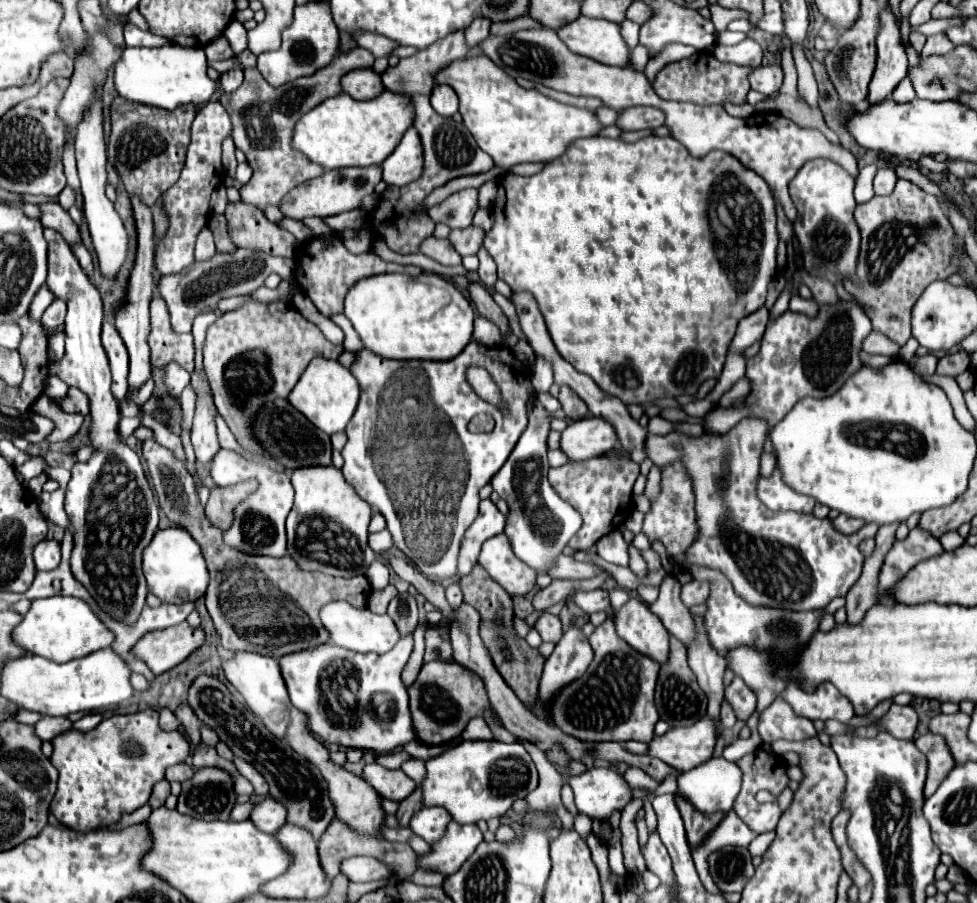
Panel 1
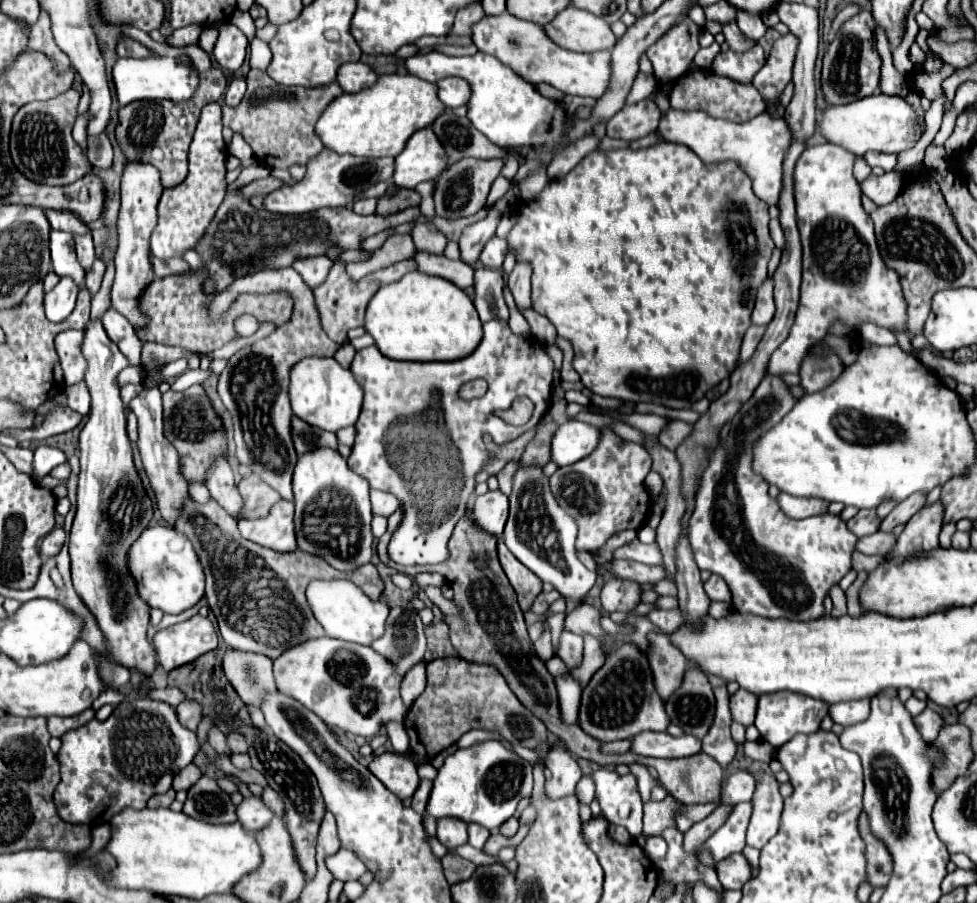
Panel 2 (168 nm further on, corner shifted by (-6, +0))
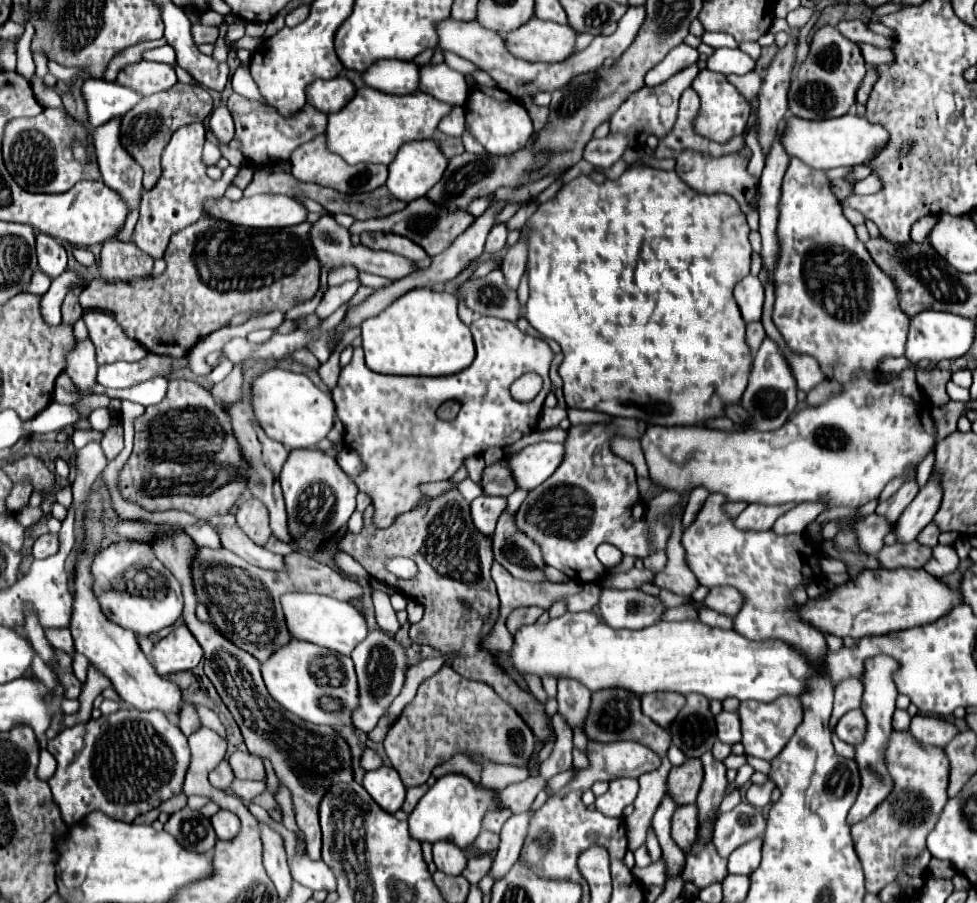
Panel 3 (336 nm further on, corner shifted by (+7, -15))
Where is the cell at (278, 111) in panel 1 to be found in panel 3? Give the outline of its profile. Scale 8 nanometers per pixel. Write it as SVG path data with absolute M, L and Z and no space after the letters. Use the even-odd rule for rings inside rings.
M231 93L227 107L235 121L235 137L233 139L241 143L239 151L243 153L245 161L253 167L277 165L277 163L289 161L291 153L299 145L315 139L317 135L323 135L325 127L327 127L327 115L309 103L303 109L299 109L295 115L285 117L275 107L267 107L267 105L251 101L239 93Z

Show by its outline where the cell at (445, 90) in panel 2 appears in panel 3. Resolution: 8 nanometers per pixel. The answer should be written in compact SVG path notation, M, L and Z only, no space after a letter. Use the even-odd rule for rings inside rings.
M423 65L421 69L421 91L435 97L437 101L453 107L463 107L469 97L469 85L465 75L441 65Z

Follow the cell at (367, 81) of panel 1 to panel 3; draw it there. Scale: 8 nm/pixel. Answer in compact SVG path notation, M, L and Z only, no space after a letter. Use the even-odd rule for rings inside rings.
M335 77L329 81L315 81L307 87L307 101L325 113L339 111L353 97L355 97L355 85L345 77Z

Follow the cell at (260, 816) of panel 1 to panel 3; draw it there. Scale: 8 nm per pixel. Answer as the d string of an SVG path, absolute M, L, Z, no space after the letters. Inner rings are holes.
M223 809L211 817L211 823L213 823L213 829L215 829L215 833L217 833L217 837L221 841L235 839L237 833L239 833L239 829L241 829L239 817L235 813L223 811Z

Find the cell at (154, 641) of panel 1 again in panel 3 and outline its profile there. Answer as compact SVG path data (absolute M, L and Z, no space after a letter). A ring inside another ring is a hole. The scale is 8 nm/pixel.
M181 625L175 631L171 631L165 639L153 645L149 659L157 675L169 675L177 671L195 669L203 659L203 651L197 639L193 639L191 631L185 625Z

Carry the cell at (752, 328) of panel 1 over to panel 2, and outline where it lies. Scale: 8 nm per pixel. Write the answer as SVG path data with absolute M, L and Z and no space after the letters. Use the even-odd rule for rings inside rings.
M768 276L756 294L756 306L752 310L752 324L762 324L766 326L772 318L774 318L776 306L774 306L774 298L772 298L772 278Z

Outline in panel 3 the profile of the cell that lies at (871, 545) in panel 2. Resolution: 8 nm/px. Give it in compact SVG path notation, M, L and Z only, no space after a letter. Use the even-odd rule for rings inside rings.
M917 541L909 545L891 545L883 547L877 555L877 561L885 569L897 569L897 567L923 567L927 559L931 557L929 547L921 547Z

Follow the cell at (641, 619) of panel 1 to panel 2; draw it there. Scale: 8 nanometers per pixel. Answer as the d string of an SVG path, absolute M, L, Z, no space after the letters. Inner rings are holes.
M650 634L650 668L654 674L654 686L660 698L666 702L682 684L682 676L686 672L686 658L678 648L670 644L668 636L662 634Z

